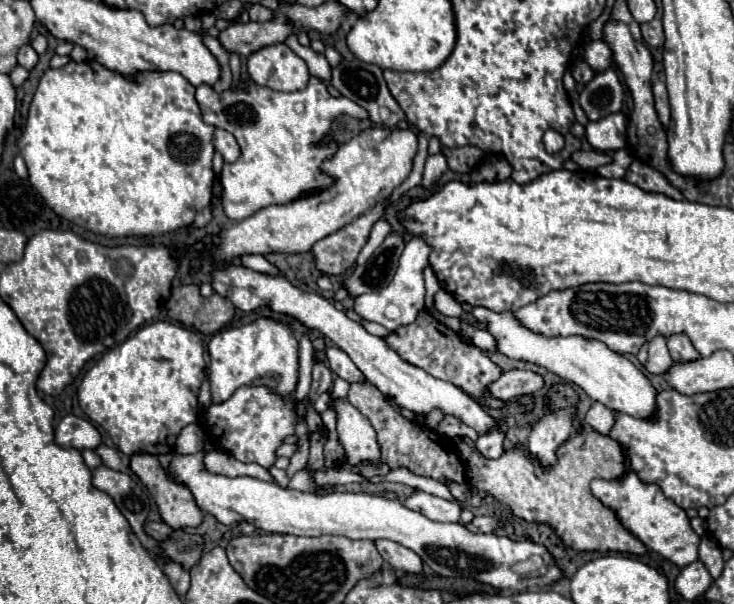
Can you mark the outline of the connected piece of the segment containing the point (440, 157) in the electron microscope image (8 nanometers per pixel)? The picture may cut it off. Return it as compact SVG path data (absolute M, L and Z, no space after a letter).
M439 152L435 156L429 156L427 162L425 162L425 172L423 172L421 184L423 186L431 186L445 170L447 170L447 158L445 158L443 152Z

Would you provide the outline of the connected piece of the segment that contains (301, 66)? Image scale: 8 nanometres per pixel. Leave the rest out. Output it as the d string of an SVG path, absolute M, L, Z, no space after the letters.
M283 42L253 52L247 70L255 84L279 92L301 90L309 80L307 64Z

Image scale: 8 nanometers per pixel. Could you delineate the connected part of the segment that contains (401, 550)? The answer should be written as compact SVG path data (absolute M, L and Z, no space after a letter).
M377 540L377 550L381 552L383 560L393 568L393 570L401 570L407 574L421 574L423 572L423 562L421 558L411 552L409 548L391 542L391 540Z

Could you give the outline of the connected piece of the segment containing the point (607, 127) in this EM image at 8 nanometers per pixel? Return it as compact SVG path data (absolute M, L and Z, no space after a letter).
M609 114L597 122L587 124L587 140L599 152L615 152L625 148L625 132L627 132L627 118L625 114Z

